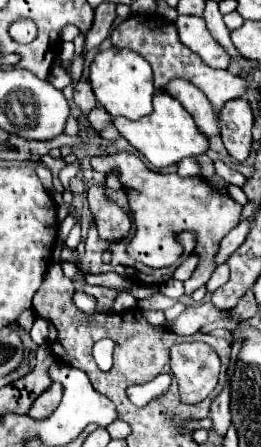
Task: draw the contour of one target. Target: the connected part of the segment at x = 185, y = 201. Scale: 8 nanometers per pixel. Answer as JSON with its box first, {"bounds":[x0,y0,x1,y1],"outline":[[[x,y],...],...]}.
{"bounds":[91,151,241,297],"outline":[[[127,151],[101,157],[95,155],[91,157],[91,167],[95,171],[101,171],[103,175],[115,173],[127,193],[131,219],[135,223],[135,235],[127,245],[127,253],[135,261],[141,261],[151,269],[171,267],[181,257],[181,243],[175,239],[175,235],[181,231],[197,231],[199,267],[195,269],[191,279],[185,281],[185,295],[191,297],[195,289],[203,287],[215,269],[213,255],[217,253],[221,239],[239,223],[241,205],[233,201],[225,191],[213,191],[203,177],[183,179],[177,173],[155,173],[147,169],[141,159]]]}

